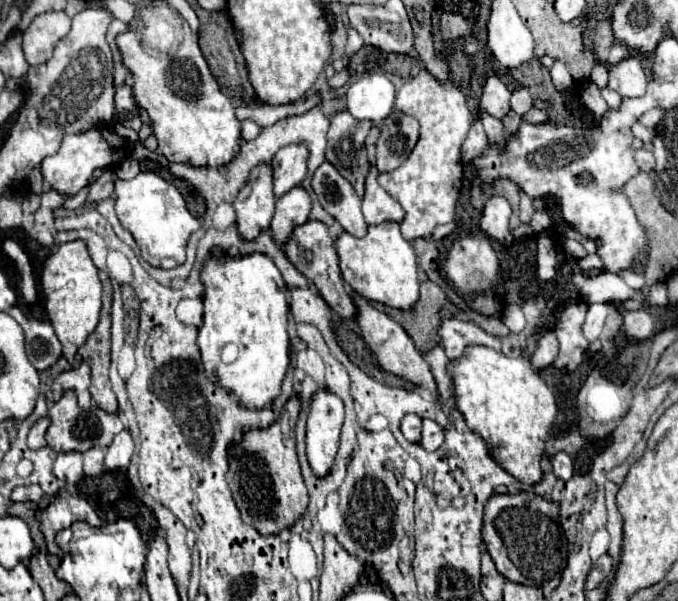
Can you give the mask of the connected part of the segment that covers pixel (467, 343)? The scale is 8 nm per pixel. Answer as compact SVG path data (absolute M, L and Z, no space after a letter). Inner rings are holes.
M458 317L446 319L440 325L438 333L442 337L442 345L450 361L462 359L466 347L472 347L472 345L484 345L500 351L500 339L494 335L488 335L484 329L480 329L472 321L462 321Z

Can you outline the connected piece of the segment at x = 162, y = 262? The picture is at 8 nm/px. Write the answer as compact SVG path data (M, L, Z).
M142 171L130 181L116 181L116 215L124 229L132 233L146 263L160 269L172 269L186 259L186 241L200 229L200 221L190 215L180 191L152 171Z

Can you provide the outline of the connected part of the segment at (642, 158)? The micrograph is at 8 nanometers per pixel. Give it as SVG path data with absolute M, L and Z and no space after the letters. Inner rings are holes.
M638 149L636 151L636 163L638 163L638 167L642 169L642 171L646 171L646 173L650 173L652 169L654 169L654 155L652 155L652 151L648 151L648 149Z

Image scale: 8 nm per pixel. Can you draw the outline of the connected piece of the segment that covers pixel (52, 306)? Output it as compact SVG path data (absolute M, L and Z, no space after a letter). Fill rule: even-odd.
M70 241L66 245L60 245L56 253L52 253L46 259L40 281L46 295L46 313L62 343L62 355L68 359L68 363L74 363L78 347L96 329L98 319L100 319L102 285L98 279L98 269L88 255L86 243Z

